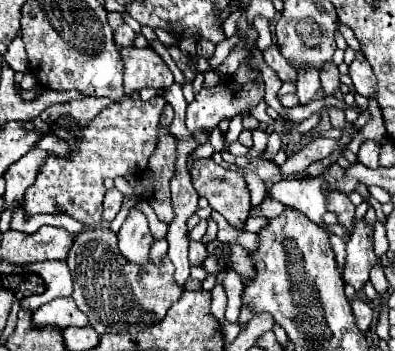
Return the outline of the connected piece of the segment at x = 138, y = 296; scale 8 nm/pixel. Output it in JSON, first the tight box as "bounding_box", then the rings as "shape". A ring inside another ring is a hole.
{"bounding_box":[67,229,183,335],"shape":[[[85,229],[79,233],[69,251],[67,265],[75,285],[73,299],[99,335],[141,333],[159,323],[169,307],[183,295],[183,287],[173,279],[175,267],[167,257],[161,265],[155,265],[151,259],[145,267],[133,265],[119,253],[117,233],[111,229]]]}

